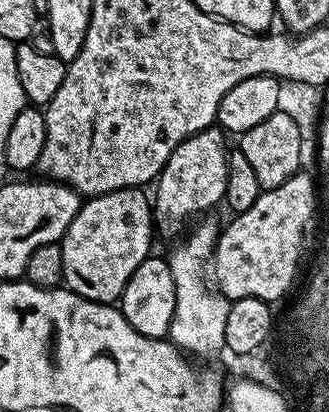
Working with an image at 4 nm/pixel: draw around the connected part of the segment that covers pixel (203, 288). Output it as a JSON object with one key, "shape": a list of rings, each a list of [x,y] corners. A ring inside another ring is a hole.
{"shape":[[[200,223],[196,227],[196,232],[189,237],[188,243],[182,244],[180,251],[167,256],[170,273],[174,273],[174,289],[176,290],[176,308],[174,317],[170,321],[167,338],[181,351],[192,357],[212,355],[215,351],[225,350],[224,334],[229,300],[213,289],[207,278],[204,280],[200,276],[200,266],[203,263],[205,266],[212,258],[212,250],[216,248],[217,234],[218,227],[214,224]]]}

